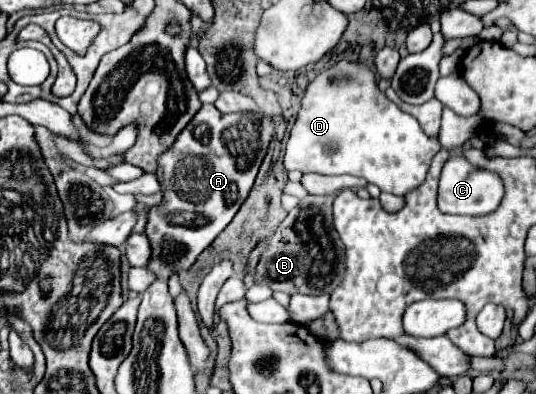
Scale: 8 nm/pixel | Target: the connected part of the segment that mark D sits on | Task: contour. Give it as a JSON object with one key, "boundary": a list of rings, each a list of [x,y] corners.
{"boundary":[[[340,61],[340,63],[336,63],[334,67],[330,67],[330,69],[326,69],[324,73],[320,73],[320,75],[308,85],[308,89],[306,89],[306,93],[304,93],[304,97],[302,97],[300,115],[296,117],[296,123],[294,123],[292,133],[290,133],[290,139],[288,139],[288,143],[286,143],[284,165],[286,165],[288,171],[296,169],[296,171],[302,171],[302,173],[310,173],[310,171],[314,171],[314,173],[324,173],[324,175],[342,175],[342,173],[346,173],[346,175],[354,175],[354,177],[366,179],[368,183],[380,187],[380,191],[394,193],[394,195],[406,195],[406,193],[410,193],[412,189],[416,189],[418,185],[422,185],[422,181],[426,179],[426,173],[428,173],[428,169],[430,169],[430,163],[432,163],[432,159],[434,159],[434,155],[436,155],[438,151],[440,151],[438,139],[436,139],[436,137],[428,137],[428,135],[420,129],[420,123],[418,123],[410,113],[400,111],[392,101],[388,101],[388,97],[386,97],[384,93],[378,91],[378,87],[376,87],[376,83],[374,83],[374,73],[372,73],[370,67],[366,67],[366,65],[354,65],[354,63],[348,63],[348,61]]]}

